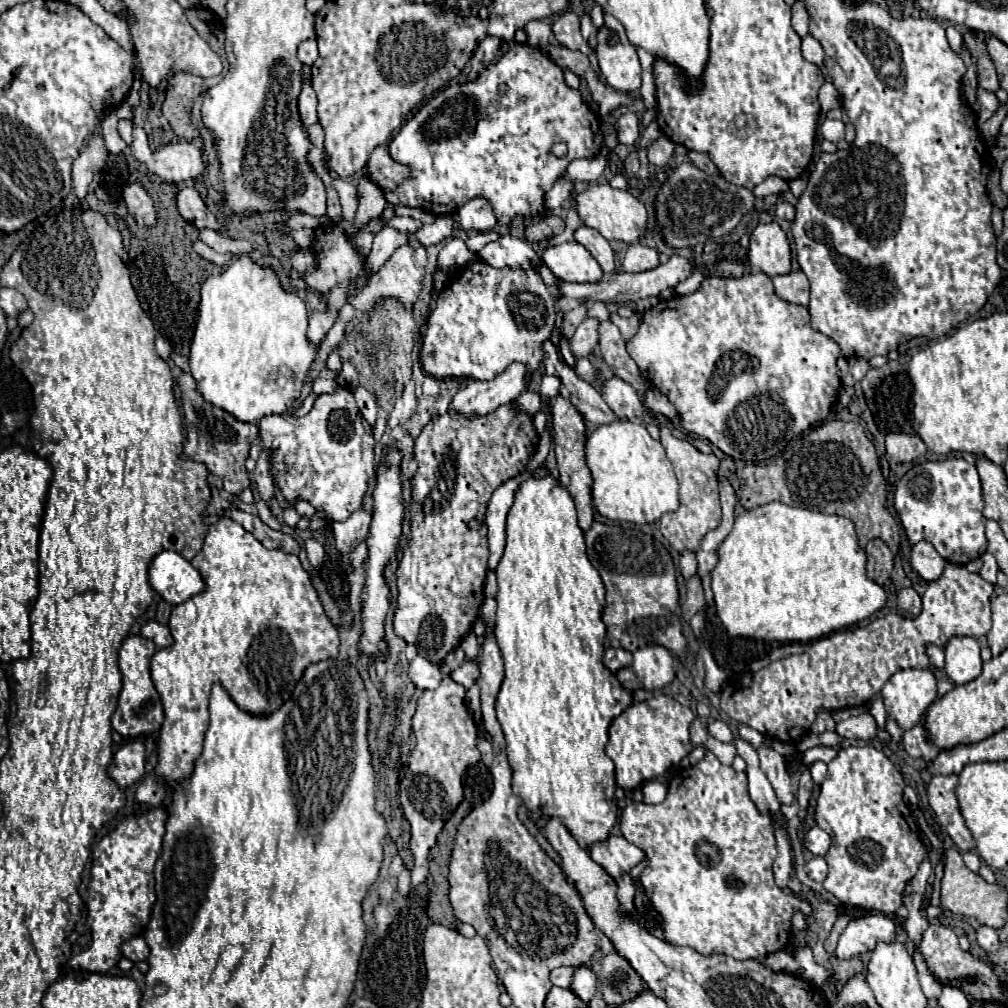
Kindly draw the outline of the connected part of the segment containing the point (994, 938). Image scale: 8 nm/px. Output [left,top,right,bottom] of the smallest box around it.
[976,925,1000,953]

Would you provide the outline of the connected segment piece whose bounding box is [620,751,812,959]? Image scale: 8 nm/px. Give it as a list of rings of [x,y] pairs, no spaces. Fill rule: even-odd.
[[[706,751],[700,763],[684,769],[680,775],[670,781],[668,797],[660,805],[630,803],[620,815],[622,835],[648,857],[648,865],[640,873],[640,883],[654,909],[662,915],[666,941],[704,955],[724,953],[734,959],[760,959],[784,949],[790,939],[794,909],[800,909],[804,915],[810,915],[812,909],[806,901],[794,899],[792,893],[780,891],[774,885],[774,835],[770,819],[760,815],[748,797],[746,773],[722,765],[714,753]]]

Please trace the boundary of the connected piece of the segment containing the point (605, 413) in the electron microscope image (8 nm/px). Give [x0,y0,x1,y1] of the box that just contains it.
[544,341,620,427]

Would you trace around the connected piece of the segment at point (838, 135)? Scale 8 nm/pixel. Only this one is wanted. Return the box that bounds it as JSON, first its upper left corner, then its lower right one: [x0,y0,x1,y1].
[820,119,844,143]

